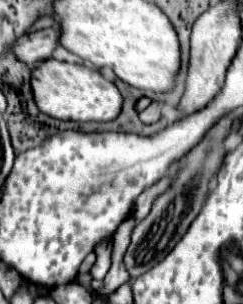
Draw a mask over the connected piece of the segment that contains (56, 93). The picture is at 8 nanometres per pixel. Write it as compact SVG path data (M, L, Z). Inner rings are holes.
M51 58L33 70L31 86L39 110L59 120L109 122L115 120L123 108L123 96L117 90L117 86L103 78L99 70L87 68L83 64L67 64Z

